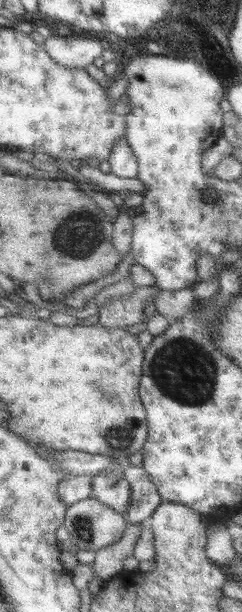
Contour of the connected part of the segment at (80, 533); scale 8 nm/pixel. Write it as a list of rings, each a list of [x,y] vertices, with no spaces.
[[[90,497],[69,507],[65,526],[78,549],[97,552],[124,538],[128,522],[115,507]]]

